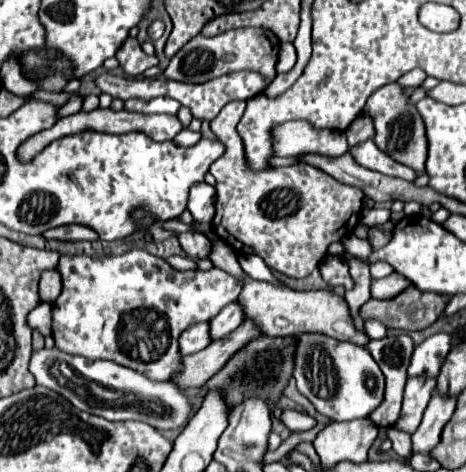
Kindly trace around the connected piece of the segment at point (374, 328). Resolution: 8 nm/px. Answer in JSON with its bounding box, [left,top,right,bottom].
[364,320,386,339]

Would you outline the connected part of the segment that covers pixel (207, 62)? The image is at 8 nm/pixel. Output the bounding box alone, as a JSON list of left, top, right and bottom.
[164,28,280,82]

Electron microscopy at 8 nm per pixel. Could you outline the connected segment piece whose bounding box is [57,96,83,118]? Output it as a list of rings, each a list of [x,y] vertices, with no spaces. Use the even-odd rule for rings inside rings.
[[[73,96],[69,102],[61,107],[57,113],[58,118],[63,118],[79,112],[82,109],[83,99],[80,96]]]

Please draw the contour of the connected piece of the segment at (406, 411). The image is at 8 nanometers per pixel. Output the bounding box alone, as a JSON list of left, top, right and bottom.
[392,376,436,434]

